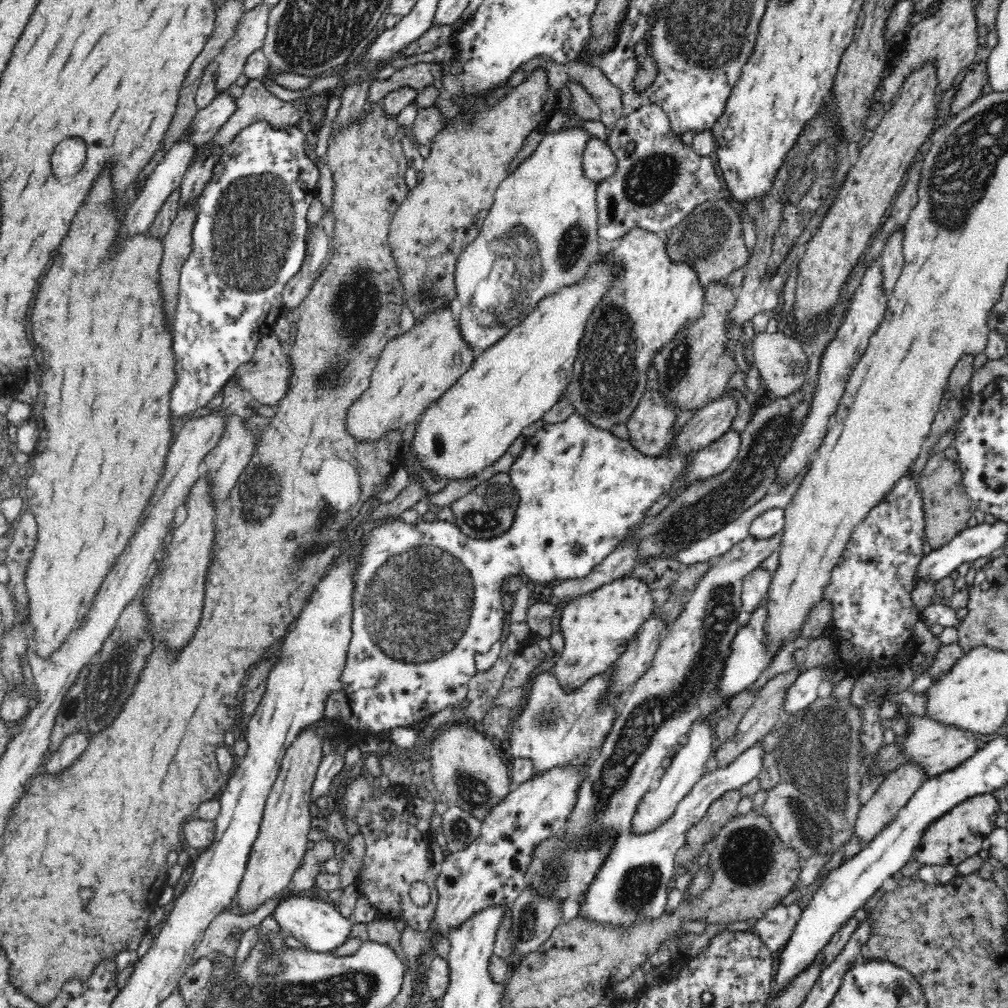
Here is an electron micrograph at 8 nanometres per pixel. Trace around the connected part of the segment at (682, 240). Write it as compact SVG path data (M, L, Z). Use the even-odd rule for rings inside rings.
M710 199L693 208L683 222L674 226L668 232L667 239L664 242L666 255L670 257L672 262L687 264L690 268L694 269L694 272L698 275L698 281L700 281L700 285L702 285L705 292L708 285L724 283L731 272L744 268L745 264L750 260L751 256L748 249L746 249L746 245L744 245L744 232L742 231L746 226L743 221L740 221L728 201L724 199Z

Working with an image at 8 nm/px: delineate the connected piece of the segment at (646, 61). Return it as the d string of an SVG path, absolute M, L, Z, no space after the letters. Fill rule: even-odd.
M644 30L644 34L634 44L636 70L634 70L634 78L630 82L630 89L634 89L634 93L646 92L661 75L661 62L653 50L654 43L653 30Z

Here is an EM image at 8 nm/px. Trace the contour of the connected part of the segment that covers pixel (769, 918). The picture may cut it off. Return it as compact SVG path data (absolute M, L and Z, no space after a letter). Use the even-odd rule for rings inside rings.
M798 902L789 906L778 905L766 912L764 918L758 920L746 933L754 933L756 937L766 943L770 951L777 955L785 948L804 910Z

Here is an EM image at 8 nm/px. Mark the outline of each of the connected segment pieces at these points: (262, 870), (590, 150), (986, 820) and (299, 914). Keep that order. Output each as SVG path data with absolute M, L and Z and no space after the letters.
M312 727L302 731L286 751L280 772L265 800L258 833L235 894L238 916L248 916L268 900L280 896L303 862L310 842L307 838L311 828L308 794L321 759L321 738Z
M588 134L586 144L584 144L583 167L585 175L593 181L612 176L616 168L616 158L611 152L607 141Z
M984 792L984 794L967 798L950 812L933 821L927 828L922 844L914 852L914 857L924 865L952 864L957 866L967 858L978 855L983 850L984 840L998 828L996 818L1000 811L998 798L992 792Z
M290 897L283 901L276 909L277 923L289 930L291 936L303 943L307 948L319 953L330 954L336 952L348 938L352 938L353 918L346 917L336 910L336 906L324 898L311 900L311 898Z

